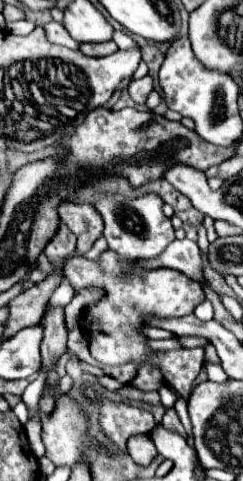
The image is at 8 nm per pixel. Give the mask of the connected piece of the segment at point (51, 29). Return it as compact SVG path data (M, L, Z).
M51 20L49 24L43 26L43 30L45 30L47 40L49 40L51 44L63 44L63 46L67 46L67 48L71 48L71 50L77 50L79 44L69 36L69 32L63 28L63 24Z

